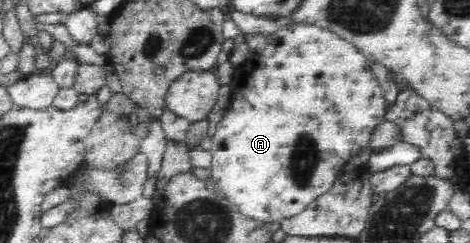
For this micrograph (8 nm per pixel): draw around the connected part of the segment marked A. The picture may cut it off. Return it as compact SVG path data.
M292 24L267 37L267 43L257 53L247 54L239 67L238 76L231 80L232 100L222 118L217 122L211 145L211 179L216 182L216 192L227 198L243 216L266 223L281 223L306 210L310 202L332 188L334 181L344 172L343 167L360 150L369 146L371 133L384 120L387 106L378 79L363 54L347 40L318 26Z

